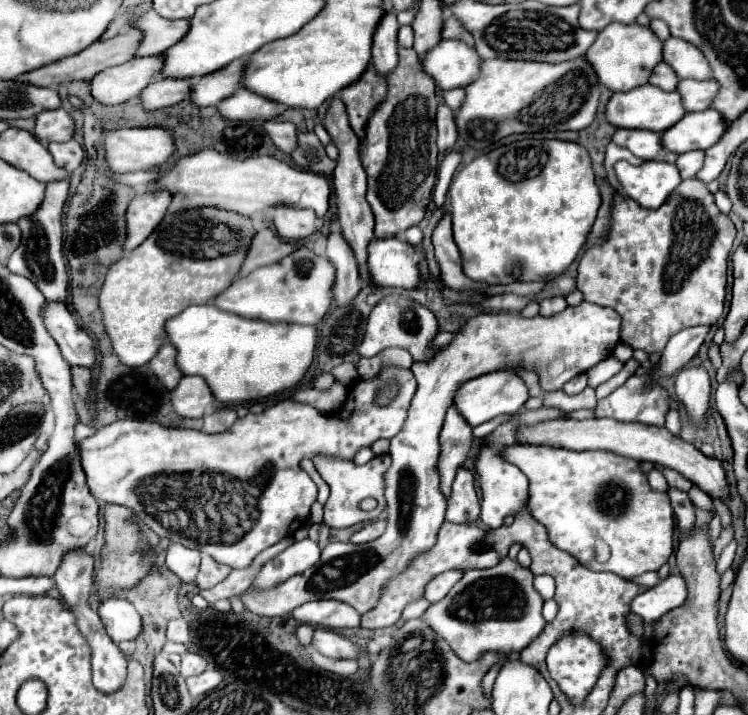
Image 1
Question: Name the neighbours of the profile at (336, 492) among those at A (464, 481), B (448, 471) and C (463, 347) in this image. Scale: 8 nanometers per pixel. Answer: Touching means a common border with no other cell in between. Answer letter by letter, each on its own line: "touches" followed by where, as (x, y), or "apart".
A: apart
B: apart
C: touches (382, 481)

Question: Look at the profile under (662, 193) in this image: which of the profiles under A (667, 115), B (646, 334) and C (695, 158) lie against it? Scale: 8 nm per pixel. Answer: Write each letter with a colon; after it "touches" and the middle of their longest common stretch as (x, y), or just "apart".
A: apart
B: touches (656, 207)
C: touches (678, 170)

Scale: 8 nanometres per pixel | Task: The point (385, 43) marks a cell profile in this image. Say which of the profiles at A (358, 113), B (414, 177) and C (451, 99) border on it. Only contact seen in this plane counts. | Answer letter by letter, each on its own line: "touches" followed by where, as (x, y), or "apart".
A: touches (377, 70)
B: touches (397, 61)
C: apart

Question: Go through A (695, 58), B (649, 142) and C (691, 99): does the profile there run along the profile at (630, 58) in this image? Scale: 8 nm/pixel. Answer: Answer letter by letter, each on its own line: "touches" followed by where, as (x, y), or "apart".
A: touches (662, 51)
B: apart
C: apart

